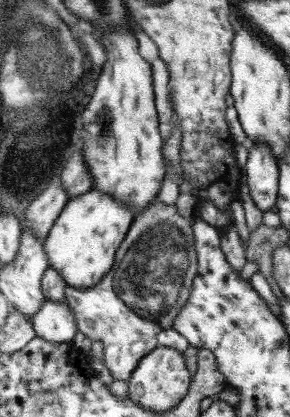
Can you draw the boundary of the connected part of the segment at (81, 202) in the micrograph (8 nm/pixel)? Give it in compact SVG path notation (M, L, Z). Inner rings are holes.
M93 189L70 198L45 240L50 267L64 277L67 285L76 288L96 286L116 266L120 245L129 234L135 218L136 214L127 202L121 202L101 190Z

